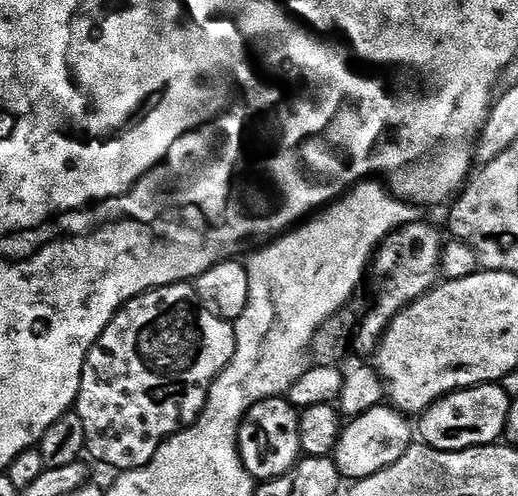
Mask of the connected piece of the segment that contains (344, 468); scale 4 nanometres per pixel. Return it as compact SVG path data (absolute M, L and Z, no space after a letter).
M385 408L367 410L344 428L333 454L334 463L344 478L362 479L377 475L397 463L397 459L401 459L401 455L405 455L405 451L413 444L412 422L410 425L406 421L408 418L398 408Z

